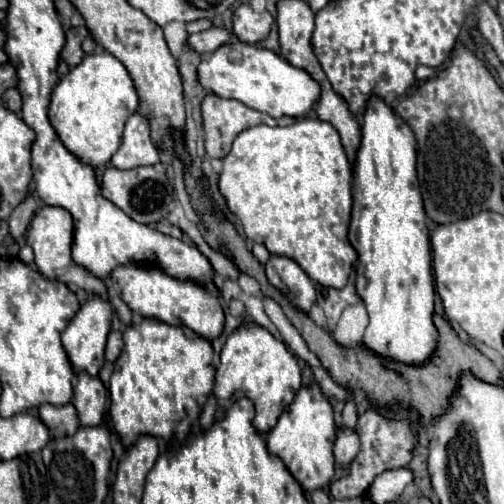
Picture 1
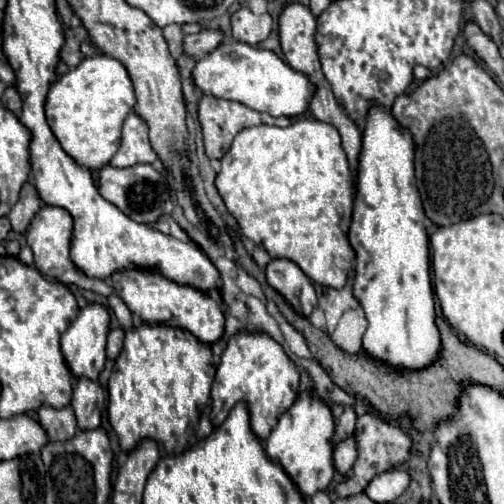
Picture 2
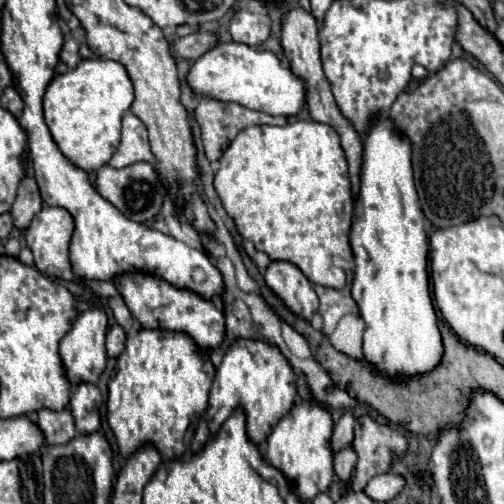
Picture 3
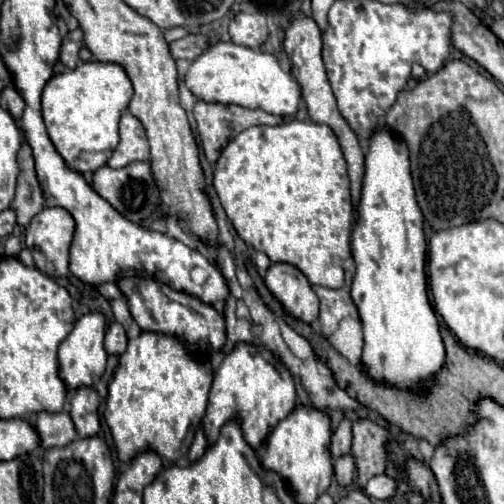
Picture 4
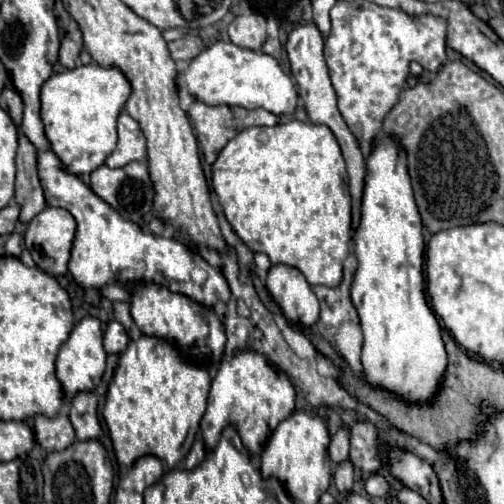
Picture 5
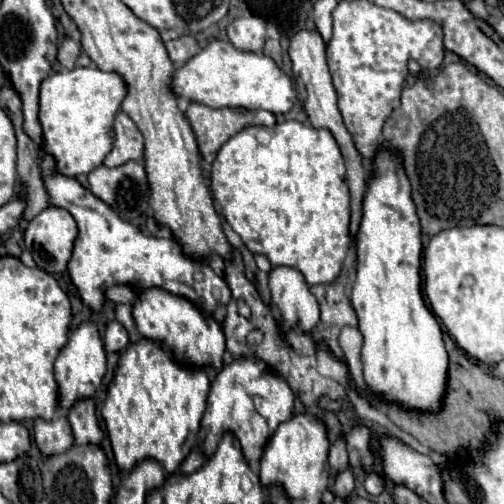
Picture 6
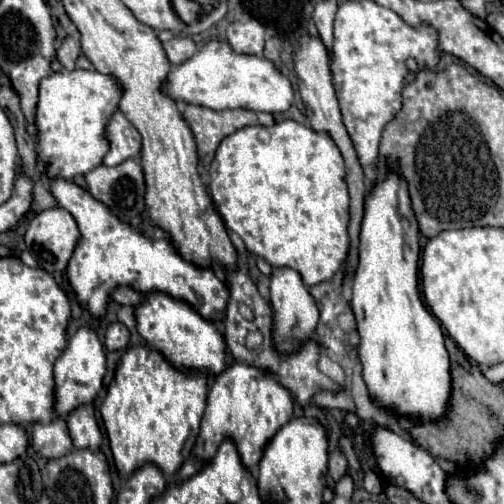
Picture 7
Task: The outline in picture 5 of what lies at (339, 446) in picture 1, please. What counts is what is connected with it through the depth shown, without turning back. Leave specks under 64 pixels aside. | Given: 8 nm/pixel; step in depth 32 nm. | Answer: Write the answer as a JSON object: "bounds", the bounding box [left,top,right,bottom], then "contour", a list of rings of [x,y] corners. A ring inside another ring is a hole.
{"bounds":[334,458,354,492],"contour":[[[350,458],[344,460],[344,462],[338,462],[338,464],[334,466],[334,482],[336,482],[336,488],[338,488],[340,492],[350,492],[350,490],[352,490],[354,466],[352,466]]]}

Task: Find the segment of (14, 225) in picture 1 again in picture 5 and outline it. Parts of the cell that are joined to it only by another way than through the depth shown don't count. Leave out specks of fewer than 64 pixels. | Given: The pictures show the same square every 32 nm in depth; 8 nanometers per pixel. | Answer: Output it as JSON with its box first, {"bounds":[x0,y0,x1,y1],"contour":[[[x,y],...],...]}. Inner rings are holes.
{"bounds":[14,134,46,224],"contour":[[[20,134],[16,166],[18,166],[18,178],[16,178],[14,204],[20,206],[20,222],[28,224],[32,216],[36,216],[46,208],[46,198],[38,180],[36,150],[24,134]]]}

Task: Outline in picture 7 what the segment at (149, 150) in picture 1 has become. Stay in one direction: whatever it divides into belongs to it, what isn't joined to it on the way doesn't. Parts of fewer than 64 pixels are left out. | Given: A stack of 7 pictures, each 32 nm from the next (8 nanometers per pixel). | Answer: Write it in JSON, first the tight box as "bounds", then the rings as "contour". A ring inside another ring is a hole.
{"bounds":[104,110,142,166],"contour":[[[116,110],[106,128],[106,136],[110,140],[110,150],[104,156],[104,166],[118,166],[128,158],[134,158],[134,160],[140,158],[142,136],[132,124],[128,128],[128,124],[130,124],[128,118],[120,110]]]}

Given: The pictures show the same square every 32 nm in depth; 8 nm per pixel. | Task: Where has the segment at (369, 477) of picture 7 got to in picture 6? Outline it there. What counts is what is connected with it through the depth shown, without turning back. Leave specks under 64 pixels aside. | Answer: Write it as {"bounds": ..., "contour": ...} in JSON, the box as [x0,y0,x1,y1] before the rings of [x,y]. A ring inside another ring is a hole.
{"bounds":[364,472,384,496],"contour":[[[370,472],[368,476],[366,476],[366,482],[364,482],[364,488],[366,488],[366,492],[368,494],[372,494],[372,496],[380,496],[382,492],[384,492],[384,478],[382,476],[378,476],[378,474],[374,474],[374,472]]]}

